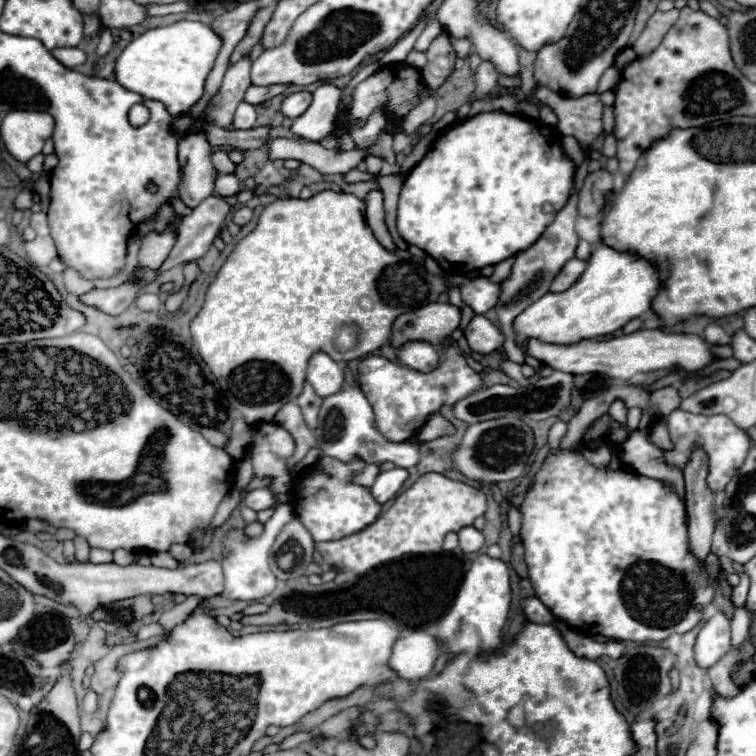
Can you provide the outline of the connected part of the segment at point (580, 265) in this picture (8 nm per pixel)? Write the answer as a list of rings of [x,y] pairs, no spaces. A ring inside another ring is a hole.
[[[573,258],[569,260],[563,270],[559,272],[559,276],[553,280],[551,284],[551,292],[563,292],[563,290],[569,290],[569,286],[573,286],[577,282],[577,278],[581,278],[581,274],[585,272],[585,262],[579,260],[579,258]]]

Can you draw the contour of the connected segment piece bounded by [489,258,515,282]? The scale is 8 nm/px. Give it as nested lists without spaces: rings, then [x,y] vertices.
[[[507,258],[507,260],[503,260],[503,262],[499,262],[497,266],[495,266],[495,270],[493,270],[493,274],[489,276],[489,280],[491,282],[501,282],[507,274],[509,274],[509,270],[511,270],[511,264],[513,264],[513,260],[515,258]]]

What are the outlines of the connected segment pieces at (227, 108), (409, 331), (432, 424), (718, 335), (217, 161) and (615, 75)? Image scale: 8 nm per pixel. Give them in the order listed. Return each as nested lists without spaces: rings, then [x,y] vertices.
[[[245,54],[239,62],[231,64],[225,78],[223,78],[223,84],[221,84],[221,90],[217,92],[217,96],[211,100],[211,104],[207,106],[207,116],[221,128],[229,126],[231,120],[233,120],[233,114],[235,114],[235,108],[237,104],[243,100],[243,94],[245,90],[251,86],[251,80],[249,80],[249,68],[251,68],[251,58],[249,54]]]
[[[433,302],[427,306],[421,306],[415,312],[401,314],[397,322],[393,322],[391,330],[391,346],[397,350],[405,342],[421,340],[437,346],[437,342],[443,342],[451,336],[451,332],[459,326],[461,314],[459,308],[445,304],[445,302]]]
[[[437,412],[437,414],[429,414],[429,422],[425,422],[425,426],[421,426],[421,430],[417,430],[417,434],[409,438],[409,442],[421,444],[421,442],[429,442],[441,436],[451,436],[451,434],[455,434],[455,426]]]
[[[709,324],[709,326],[705,328],[705,340],[707,340],[709,344],[721,344],[721,346],[731,344],[731,336],[729,336],[721,326],[717,326],[717,324]]]
[[[217,150],[217,152],[213,154],[213,164],[215,164],[215,168],[217,168],[221,174],[231,174],[231,172],[235,170],[235,164],[229,160],[229,156],[227,156],[225,150]]]
[[[615,66],[607,68],[607,70],[605,70],[605,74],[603,74],[603,76],[601,76],[601,80],[599,80],[597,94],[603,94],[603,92],[611,90],[611,86],[613,86],[617,80],[619,80],[619,72],[617,72],[617,68],[615,68]]]

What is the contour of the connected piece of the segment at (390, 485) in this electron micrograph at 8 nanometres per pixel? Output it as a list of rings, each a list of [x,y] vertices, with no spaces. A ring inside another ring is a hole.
[[[391,468],[383,474],[379,474],[373,488],[371,488],[373,498],[379,504],[385,504],[387,500],[391,500],[397,494],[397,490],[405,482],[405,478],[407,478],[407,470],[403,470],[403,468]]]

